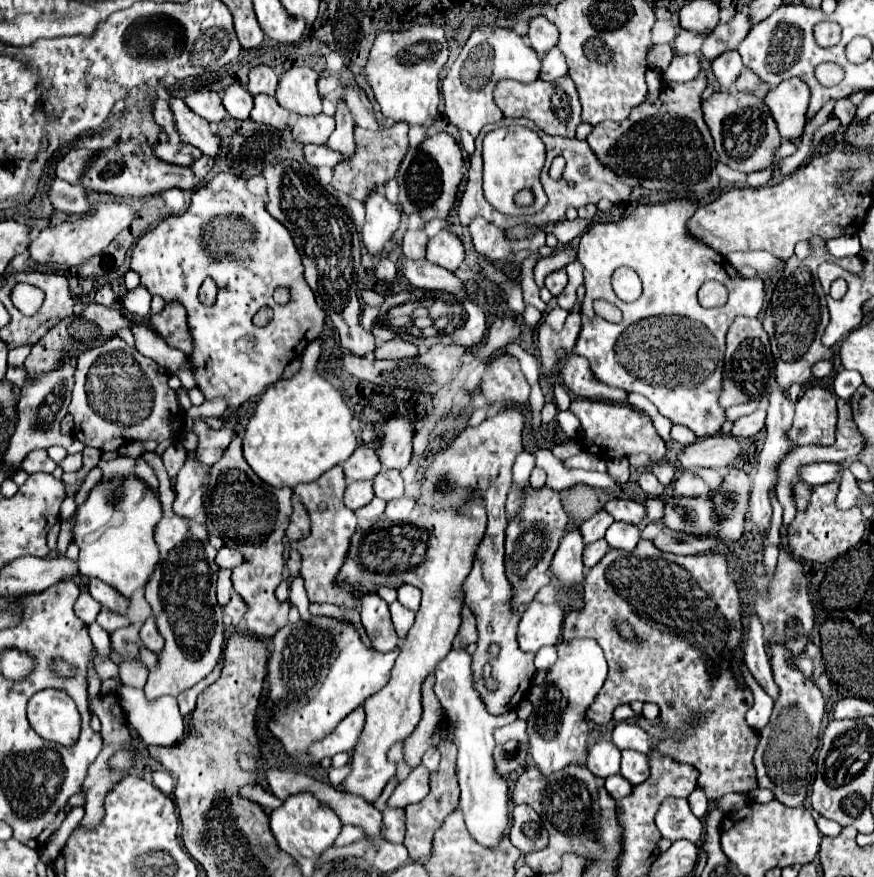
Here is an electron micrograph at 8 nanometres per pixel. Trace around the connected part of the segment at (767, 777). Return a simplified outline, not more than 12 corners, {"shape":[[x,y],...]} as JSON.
{"shape":[[768,652],[780,696],[758,732],[758,788],[800,806],[814,780],[826,700]]}

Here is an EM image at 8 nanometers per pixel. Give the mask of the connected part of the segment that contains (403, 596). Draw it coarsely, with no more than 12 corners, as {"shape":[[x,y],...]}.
{"shape":[[410,584],[398,588],[398,602],[416,612],[420,590]]}

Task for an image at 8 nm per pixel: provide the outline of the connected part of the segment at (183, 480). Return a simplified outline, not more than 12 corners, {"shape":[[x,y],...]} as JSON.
{"shape":[[186,460],[178,472],[174,514],[196,518],[208,468]]}

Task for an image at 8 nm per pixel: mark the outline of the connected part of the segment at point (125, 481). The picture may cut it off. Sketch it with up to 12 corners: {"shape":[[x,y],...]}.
{"shape":[[138,476],[100,480],[72,540],[82,576],[130,598],[154,572],[162,504]]}

